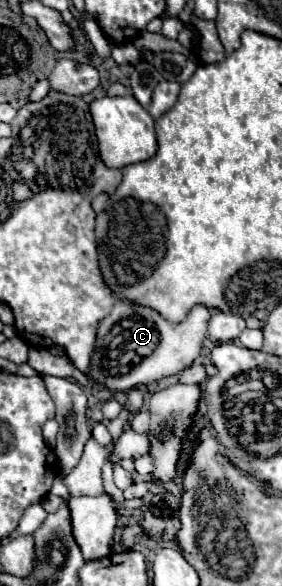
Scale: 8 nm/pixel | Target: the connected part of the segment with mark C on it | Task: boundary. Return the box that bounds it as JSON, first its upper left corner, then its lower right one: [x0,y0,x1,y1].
[87,302,211,394]

